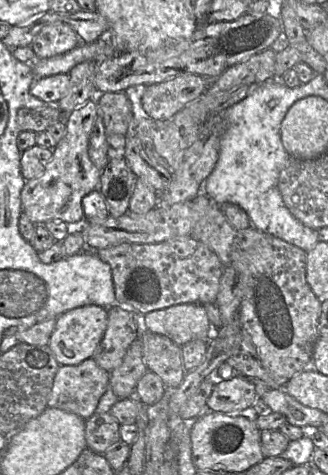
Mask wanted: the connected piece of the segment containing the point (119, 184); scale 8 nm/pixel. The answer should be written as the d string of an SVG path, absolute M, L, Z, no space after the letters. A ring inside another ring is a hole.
M125 157L108 159L101 171L98 191L105 200L110 216L119 217L128 211L136 178Z

